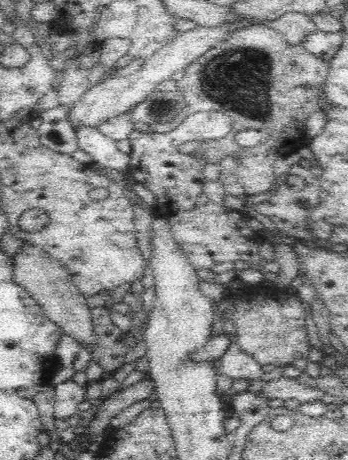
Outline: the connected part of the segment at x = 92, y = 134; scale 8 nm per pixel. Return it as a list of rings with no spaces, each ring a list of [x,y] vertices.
[[[84,127],[77,132],[79,148],[90,155],[91,161],[104,169],[126,173],[131,156],[122,153],[116,141],[102,135],[96,128]]]

